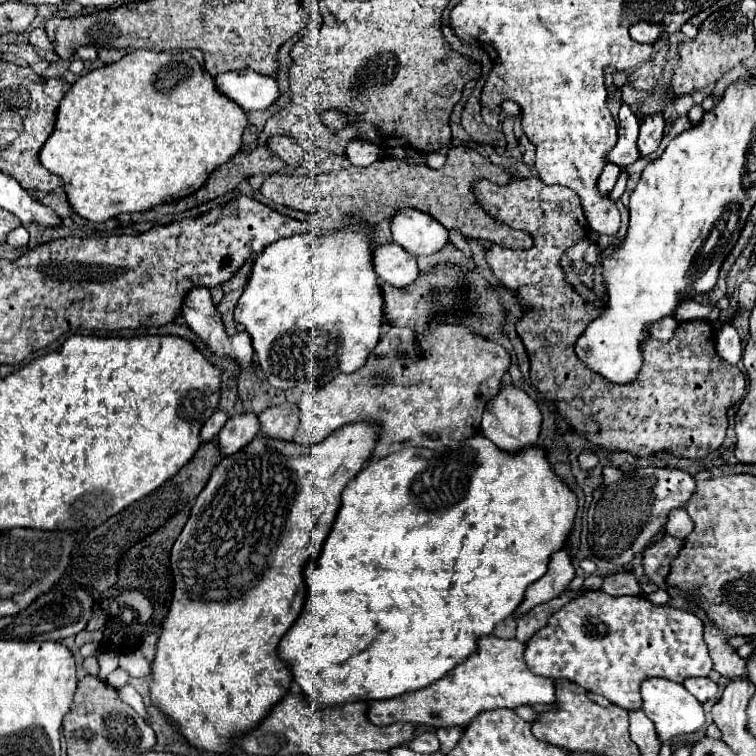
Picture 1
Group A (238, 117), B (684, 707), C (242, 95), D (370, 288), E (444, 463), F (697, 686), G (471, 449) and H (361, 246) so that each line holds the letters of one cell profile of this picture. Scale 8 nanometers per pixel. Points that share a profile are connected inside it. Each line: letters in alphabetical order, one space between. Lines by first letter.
A
B
C
D H
E G
F

